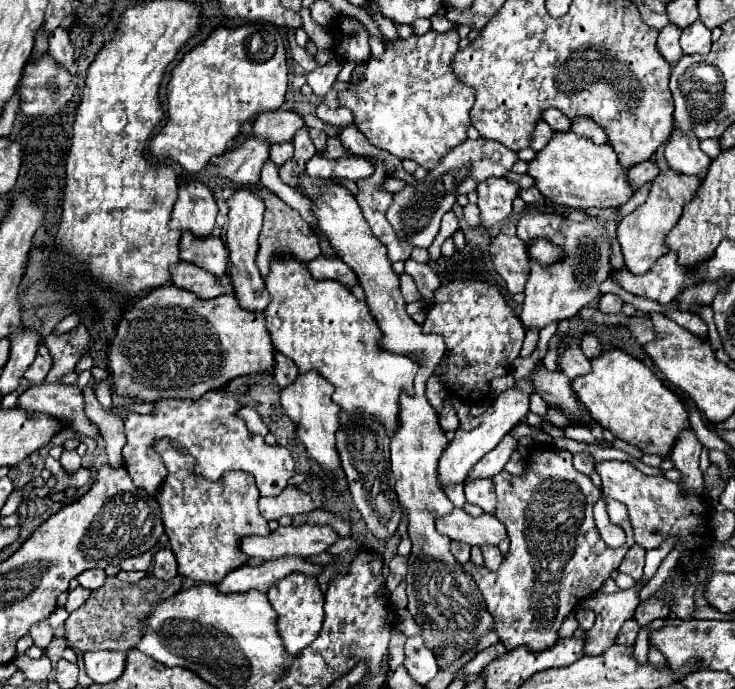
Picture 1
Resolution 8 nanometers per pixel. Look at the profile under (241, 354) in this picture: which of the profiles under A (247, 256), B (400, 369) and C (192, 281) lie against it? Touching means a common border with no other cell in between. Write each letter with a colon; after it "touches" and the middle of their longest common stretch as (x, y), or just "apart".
A: touches (244, 307)
B: touches (268, 332)
C: touches (195, 293)

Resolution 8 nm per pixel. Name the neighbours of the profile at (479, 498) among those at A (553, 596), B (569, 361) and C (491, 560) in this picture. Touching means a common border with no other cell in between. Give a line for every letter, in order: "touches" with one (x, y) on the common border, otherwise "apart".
A: touches (495, 495)
B: apart
C: apart

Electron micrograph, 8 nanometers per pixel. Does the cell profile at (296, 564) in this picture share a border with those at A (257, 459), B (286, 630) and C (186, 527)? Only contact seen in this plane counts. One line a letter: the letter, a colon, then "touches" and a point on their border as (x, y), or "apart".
A: apart
B: touches (289, 576)
C: touches (229, 572)

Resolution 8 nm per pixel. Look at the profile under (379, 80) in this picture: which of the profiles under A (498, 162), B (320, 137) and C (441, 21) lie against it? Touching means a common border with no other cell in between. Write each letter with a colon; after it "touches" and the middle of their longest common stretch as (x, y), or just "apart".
A: touches (446, 153)
B: apart
C: touches (444, 31)

